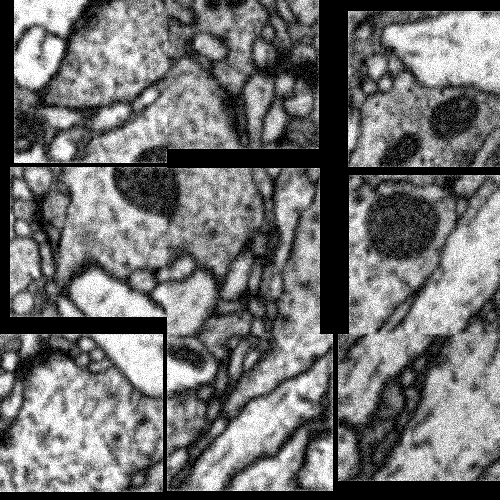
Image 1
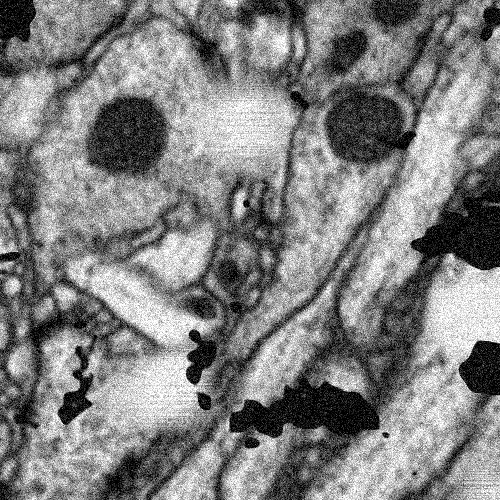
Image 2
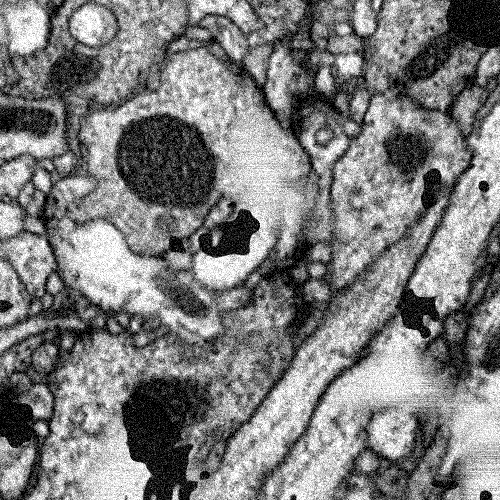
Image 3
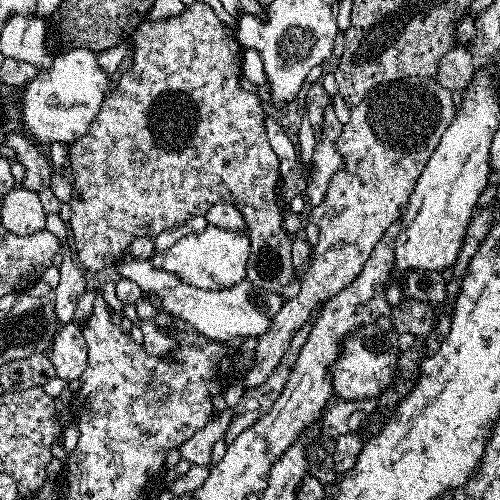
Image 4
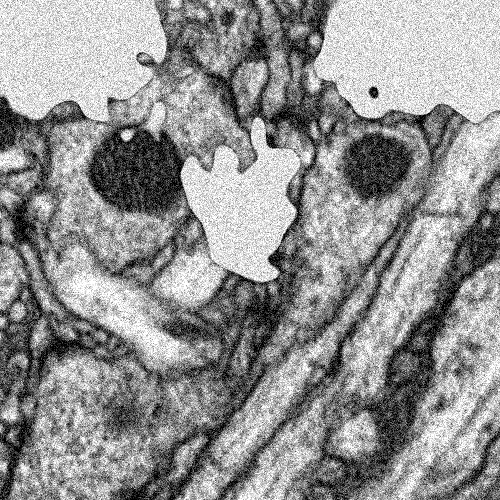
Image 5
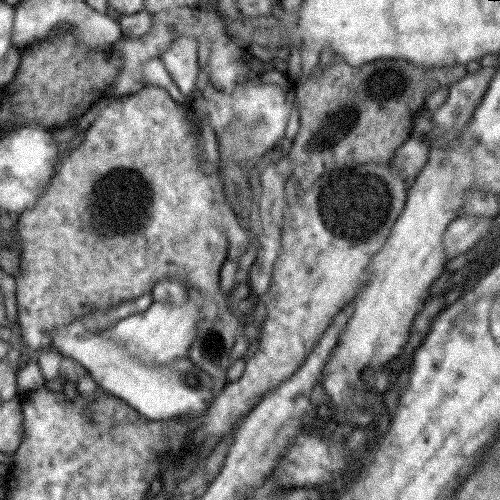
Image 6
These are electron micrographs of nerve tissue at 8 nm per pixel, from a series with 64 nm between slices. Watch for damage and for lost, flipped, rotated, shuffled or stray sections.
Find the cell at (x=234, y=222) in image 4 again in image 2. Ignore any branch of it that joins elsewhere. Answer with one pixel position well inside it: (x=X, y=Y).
(x=181, y=215)

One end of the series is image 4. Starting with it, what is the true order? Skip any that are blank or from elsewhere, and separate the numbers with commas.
4, 6, 2, 1, 5, 3

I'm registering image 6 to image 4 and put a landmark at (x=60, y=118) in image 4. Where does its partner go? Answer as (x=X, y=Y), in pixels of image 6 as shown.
(x=10, y=191)

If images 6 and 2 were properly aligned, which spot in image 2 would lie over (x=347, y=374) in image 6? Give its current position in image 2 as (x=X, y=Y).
(x=361, y=298)

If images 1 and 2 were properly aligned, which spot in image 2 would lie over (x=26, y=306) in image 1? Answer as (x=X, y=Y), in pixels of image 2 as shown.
(x=16, y=289)

